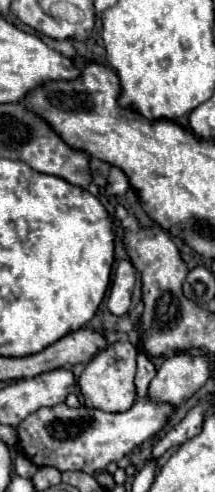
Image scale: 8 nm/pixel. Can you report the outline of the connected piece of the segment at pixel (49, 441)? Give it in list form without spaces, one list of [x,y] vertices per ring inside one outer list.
[[[150,398],[134,402],[126,412],[110,414],[98,408],[68,408],[66,404],[56,404],[52,408],[40,408],[30,414],[16,430],[20,448],[36,466],[54,466],[58,470],[80,470],[88,474],[98,474],[108,462],[118,462],[122,456],[132,452],[136,446],[156,436],[176,412],[176,406],[166,402],[152,402]]]

